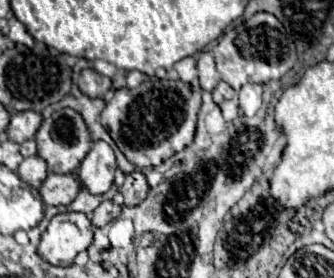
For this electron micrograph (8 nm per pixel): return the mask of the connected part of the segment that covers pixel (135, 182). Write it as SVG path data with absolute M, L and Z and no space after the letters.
M142 172L126 174L126 180L124 180L124 186L120 188L120 194L124 196L124 206L140 204L148 194L148 184L146 184L144 174Z

